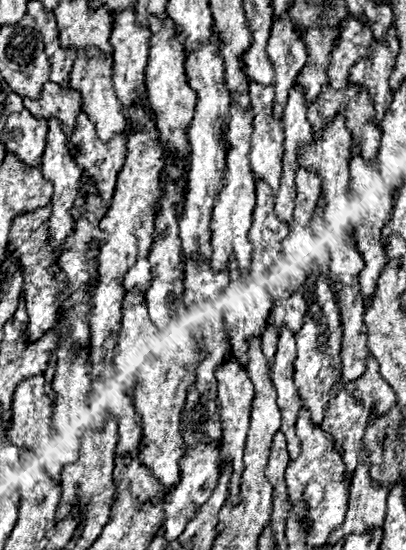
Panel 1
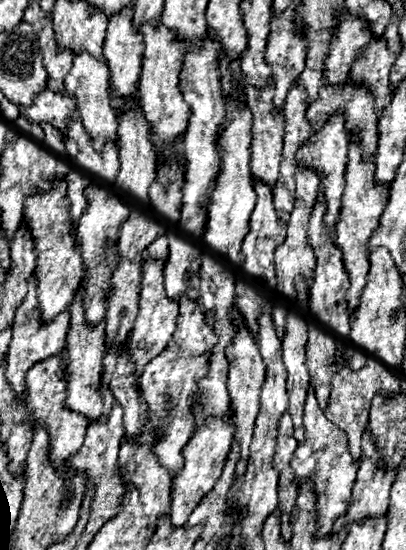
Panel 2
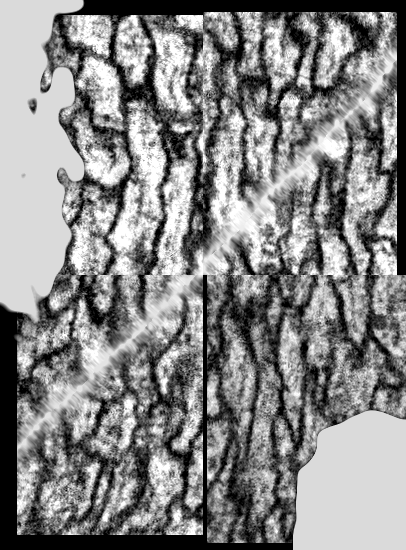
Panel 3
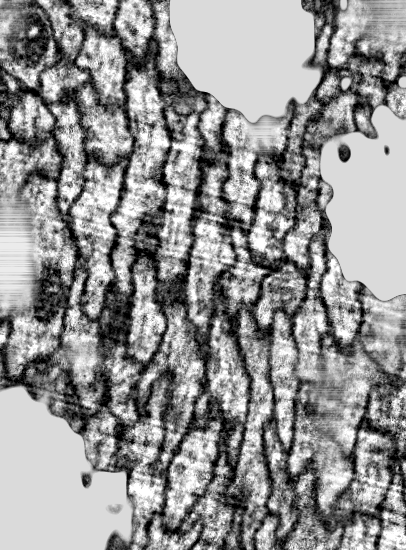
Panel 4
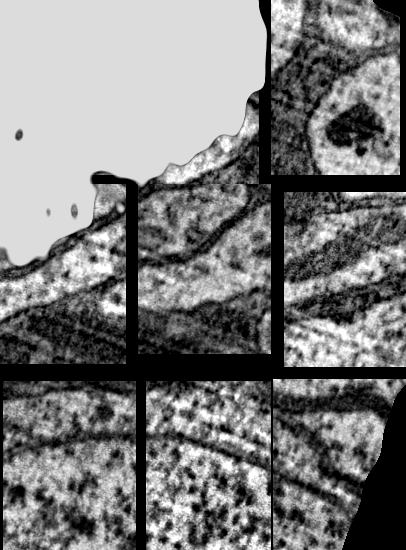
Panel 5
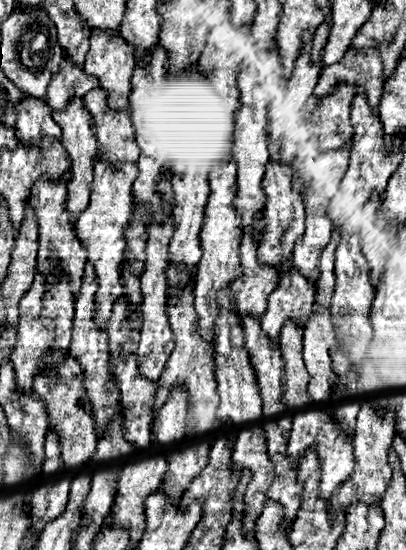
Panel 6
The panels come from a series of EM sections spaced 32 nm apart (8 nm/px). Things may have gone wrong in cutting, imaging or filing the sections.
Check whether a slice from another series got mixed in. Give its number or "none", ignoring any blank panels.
5

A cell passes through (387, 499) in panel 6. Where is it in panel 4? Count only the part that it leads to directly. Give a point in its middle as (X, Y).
(393, 547)

